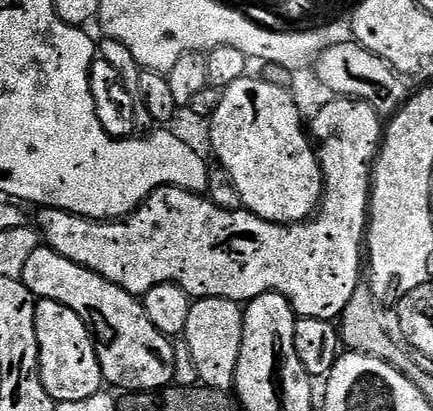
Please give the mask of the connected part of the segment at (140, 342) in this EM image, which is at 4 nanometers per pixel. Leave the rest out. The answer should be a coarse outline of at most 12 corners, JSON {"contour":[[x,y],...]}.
{"contour":[[41,247],[20,280],[92,330],[120,391],[173,384],[176,349],[141,298]]}

